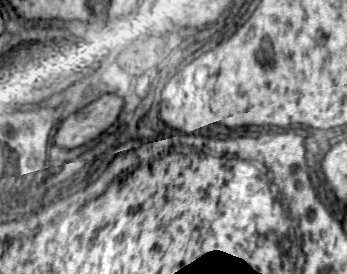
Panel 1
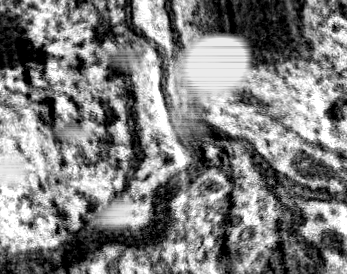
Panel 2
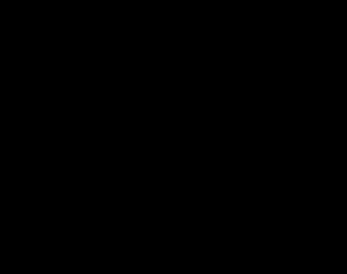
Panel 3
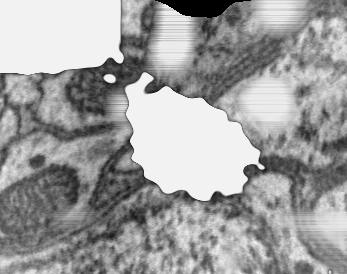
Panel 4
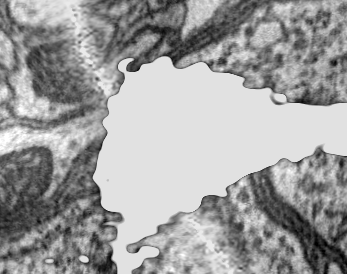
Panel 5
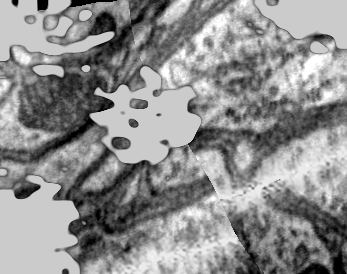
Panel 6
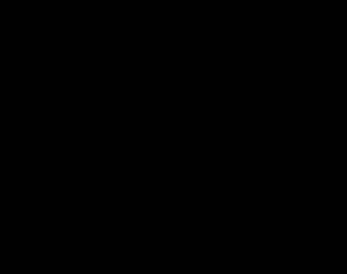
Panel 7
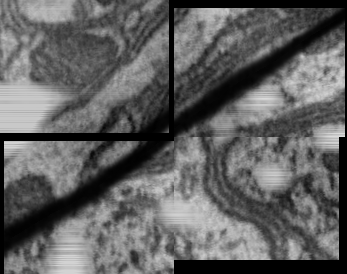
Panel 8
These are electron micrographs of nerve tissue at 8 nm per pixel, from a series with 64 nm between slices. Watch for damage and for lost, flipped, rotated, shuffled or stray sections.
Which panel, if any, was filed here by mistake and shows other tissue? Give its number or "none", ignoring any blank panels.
2

